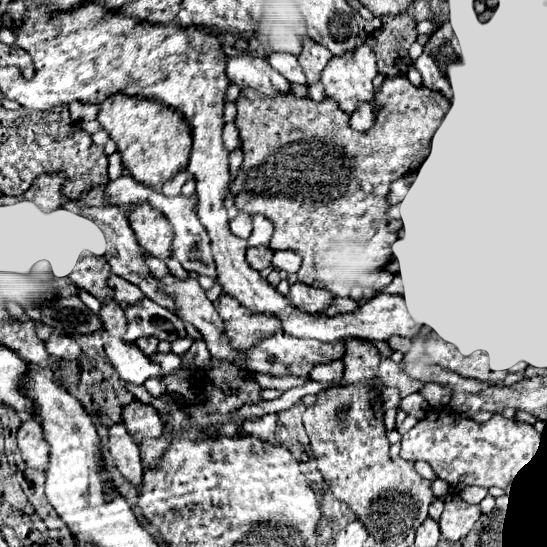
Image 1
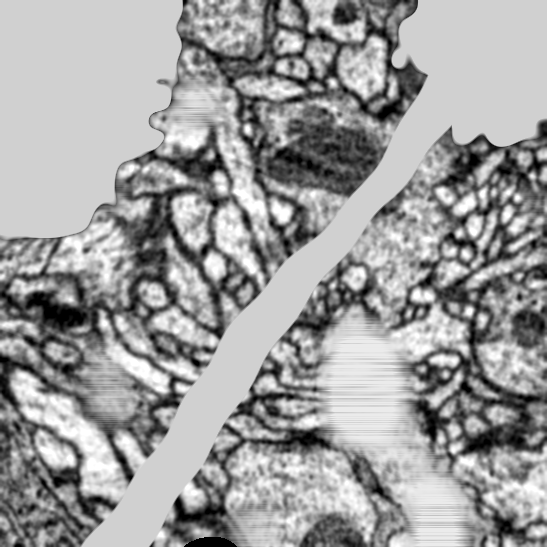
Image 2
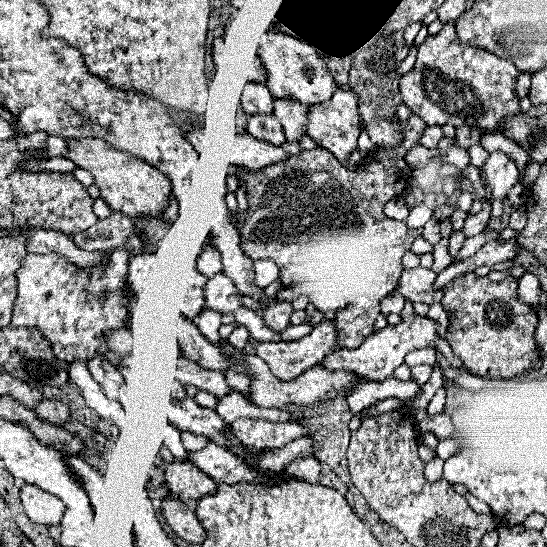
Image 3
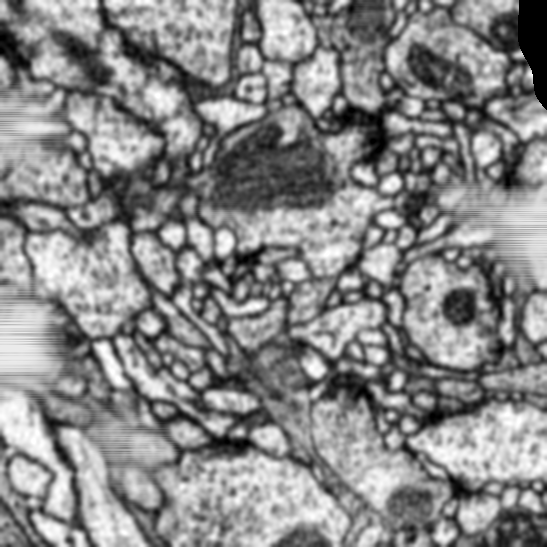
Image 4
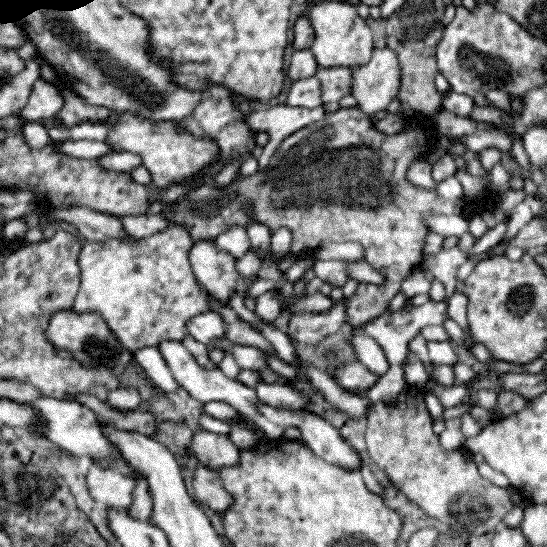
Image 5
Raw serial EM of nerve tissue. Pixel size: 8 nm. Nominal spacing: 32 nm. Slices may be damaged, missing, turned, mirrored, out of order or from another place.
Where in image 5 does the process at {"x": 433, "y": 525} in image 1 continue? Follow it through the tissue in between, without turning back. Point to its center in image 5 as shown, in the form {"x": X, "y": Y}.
{"x": 508, "y": 542}

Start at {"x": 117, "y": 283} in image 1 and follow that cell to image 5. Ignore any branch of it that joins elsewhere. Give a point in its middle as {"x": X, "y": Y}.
{"x": 204, "y": 327}

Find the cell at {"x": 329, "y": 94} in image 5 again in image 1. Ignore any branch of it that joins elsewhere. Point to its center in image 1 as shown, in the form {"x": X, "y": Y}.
{"x": 314, "y": 56}

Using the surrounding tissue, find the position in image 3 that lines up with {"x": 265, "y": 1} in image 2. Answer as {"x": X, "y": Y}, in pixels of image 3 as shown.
{"x": 200, "y": 45}

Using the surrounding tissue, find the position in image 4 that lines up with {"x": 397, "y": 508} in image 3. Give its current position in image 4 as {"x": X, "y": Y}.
{"x": 363, "y": 479}

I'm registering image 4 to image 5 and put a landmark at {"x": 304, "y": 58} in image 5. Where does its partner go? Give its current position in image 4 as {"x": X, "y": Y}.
{"x": 252, "y": 52}

